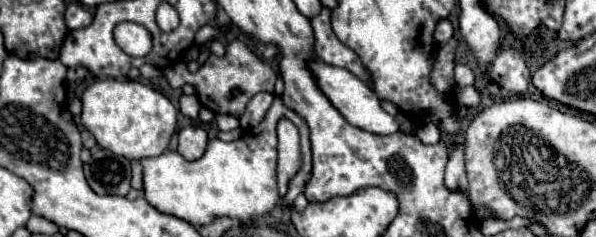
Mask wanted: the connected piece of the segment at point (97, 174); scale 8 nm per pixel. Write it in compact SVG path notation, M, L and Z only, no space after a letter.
M94 146L90 162L84 164L84 174L96 194L126 196L130 190L130 162L110 150Z

